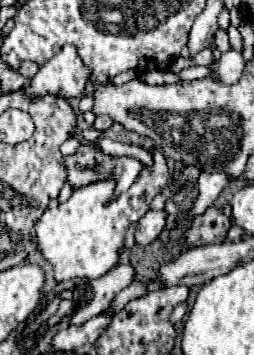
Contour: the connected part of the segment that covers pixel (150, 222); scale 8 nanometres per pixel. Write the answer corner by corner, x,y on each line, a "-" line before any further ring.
148,211
140,221
138,221
138,229
136,229
136,245
144,247
150,245
152,241
158,239
158,235
162,233
166,225
166,211

